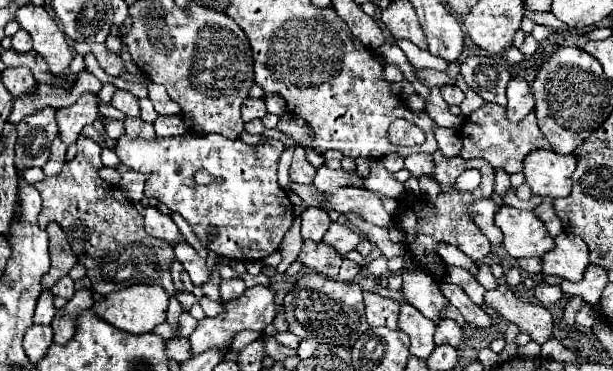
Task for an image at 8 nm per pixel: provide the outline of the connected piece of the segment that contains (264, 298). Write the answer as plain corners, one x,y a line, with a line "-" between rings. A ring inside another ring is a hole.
252,287
246,289
242,297
232,299
228,305
224,305
226,313
218,315
218,317
204,317
202,321
198,321
196,331
190,335
190,343
192,343
192,353
200,355
212,347
220,347
224,349
226,343
244,329
254,329
254,331
264,331
266,325
270,325
276,317
276,303
274,303
274,289
272,287

